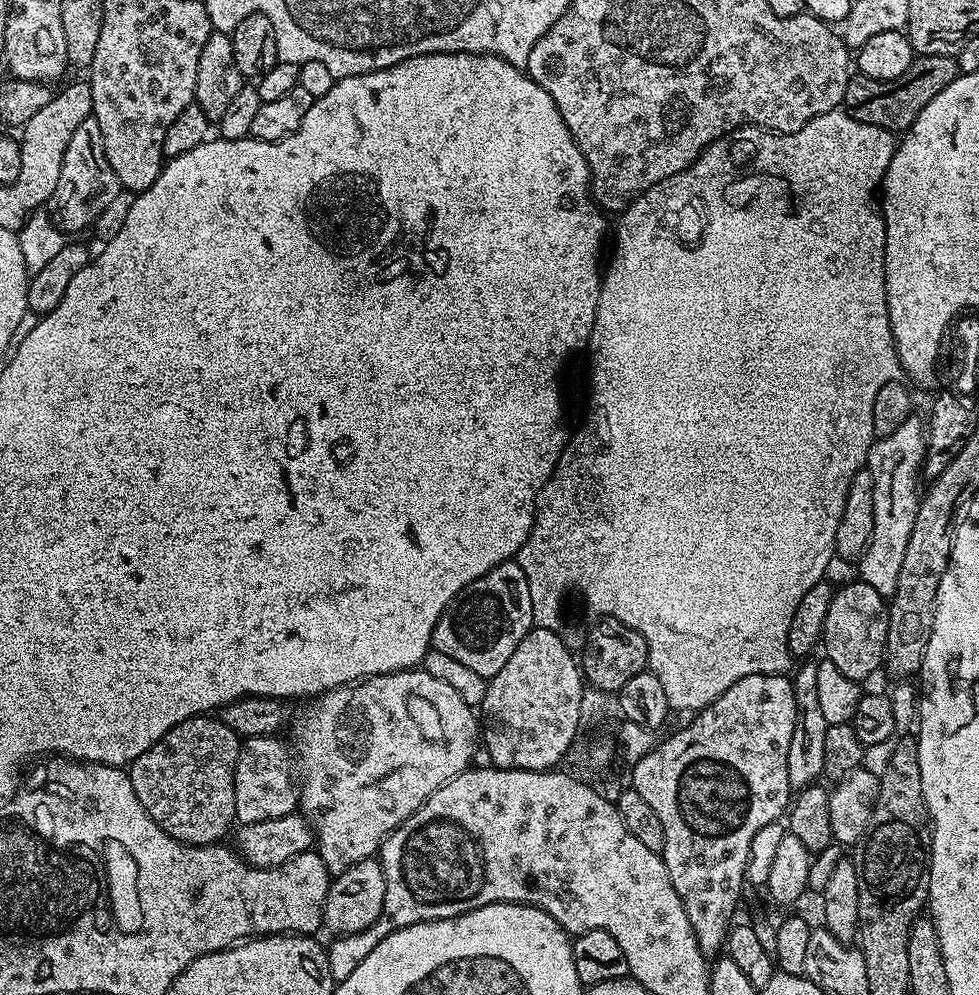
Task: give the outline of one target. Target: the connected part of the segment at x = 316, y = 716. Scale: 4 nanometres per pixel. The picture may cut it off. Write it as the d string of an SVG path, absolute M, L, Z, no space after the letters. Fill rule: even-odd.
M423 670L391 672L385 676L374 676L359 681L355 686L333 688L331 692L325 692L315 697L309 704L312 705L305 710L304 717L296 725L294 725L295 723L291 725L291 728L293 727L291 743L294 745L295 759L298 761L298 772L302 777L298 784L298 808L311 824L315 847L318 849L326 870L333 877L342 875L346 870L350 870L350 866L354 866L358 862L373 859L379 853L384 839L403 820L413 816L435 792L449 784L455 776L459 776L461 772L467 772L473 763L472 755L476 752L476 744L478 748L478 741L482 736L482 728L478 723L478 716L473 705L462 702L461 696L458 695L458 690L454 690L454 686L434 678L429 672Z

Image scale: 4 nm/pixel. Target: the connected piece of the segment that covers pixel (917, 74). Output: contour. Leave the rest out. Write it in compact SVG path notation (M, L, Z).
M917 55L906 74L898 78L879 80L853 75L844 91L842 108L858 122L884 128L893 134L903 134L908 131L914 118L918 118L926 102L930 102L934 94L942 94L942 90L946 90L946 86L950 86L950 82L954 82L957 75L958 69L953 57Z

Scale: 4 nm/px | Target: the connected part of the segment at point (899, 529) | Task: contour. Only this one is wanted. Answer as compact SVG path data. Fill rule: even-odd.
M908 416L894 434L879 437L868 452L866 471L874 478L874 530L866 550L860 555L858 576L885 598L890 598L898 586L898 570L902 570L906 542L910 542L910 530L914 530L914 518L920 505L916 479L921 479L924 467L926 428L918 416Z

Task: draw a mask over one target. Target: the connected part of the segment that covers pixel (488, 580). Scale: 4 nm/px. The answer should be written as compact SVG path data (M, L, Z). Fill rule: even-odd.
M519 563L499 564L464 589L438 618L432 631L432 648L462 662L462 666L490 678L510 662L518 642L534 627L530 588Z

